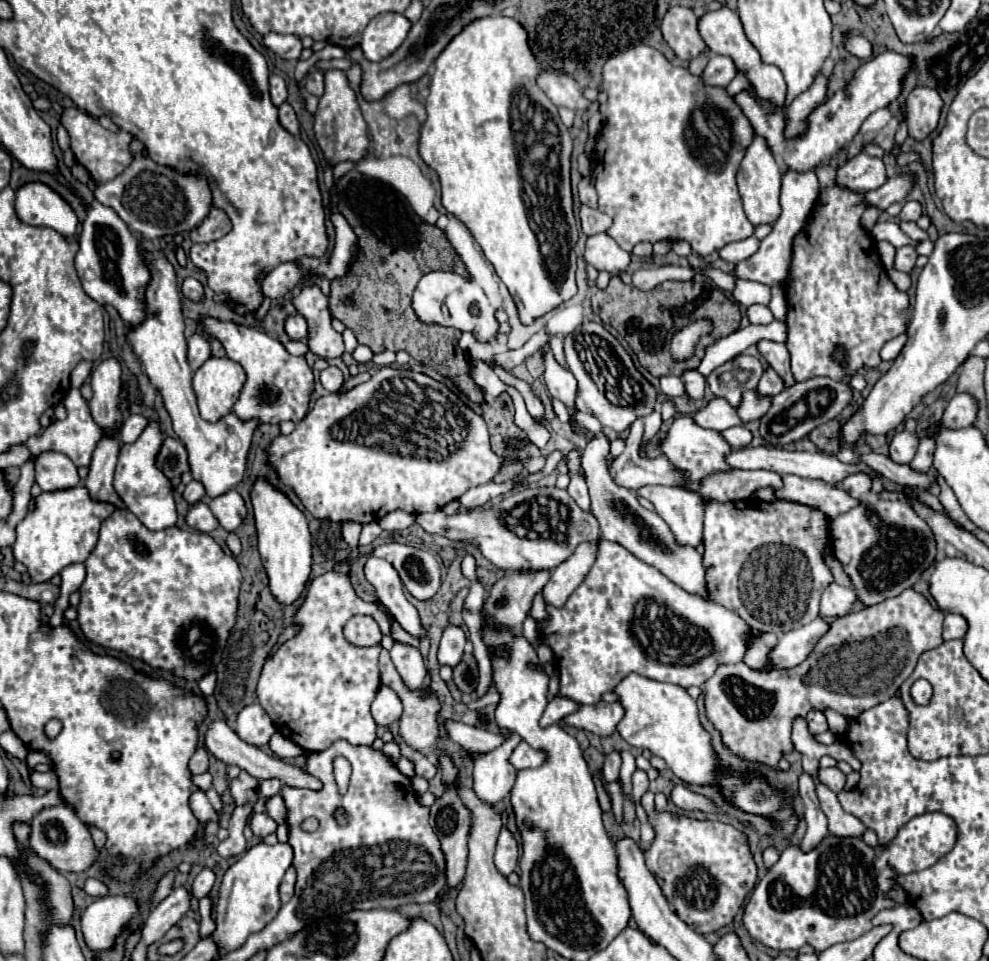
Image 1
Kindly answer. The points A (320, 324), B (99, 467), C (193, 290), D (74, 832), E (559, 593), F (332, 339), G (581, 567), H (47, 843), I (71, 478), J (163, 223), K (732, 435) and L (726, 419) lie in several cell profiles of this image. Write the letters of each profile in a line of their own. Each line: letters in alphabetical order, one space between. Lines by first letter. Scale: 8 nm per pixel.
A F
B
C
D H
E G
I
J
K
L

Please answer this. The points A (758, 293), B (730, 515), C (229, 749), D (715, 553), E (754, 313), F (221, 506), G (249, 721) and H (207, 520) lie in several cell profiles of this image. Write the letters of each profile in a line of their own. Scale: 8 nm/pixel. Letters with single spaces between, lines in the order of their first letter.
A
B D
C
E
F
G
H

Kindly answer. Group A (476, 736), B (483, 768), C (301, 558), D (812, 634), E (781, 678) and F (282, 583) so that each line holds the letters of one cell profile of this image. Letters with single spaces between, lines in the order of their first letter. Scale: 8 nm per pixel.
A
B
C F
D
E

